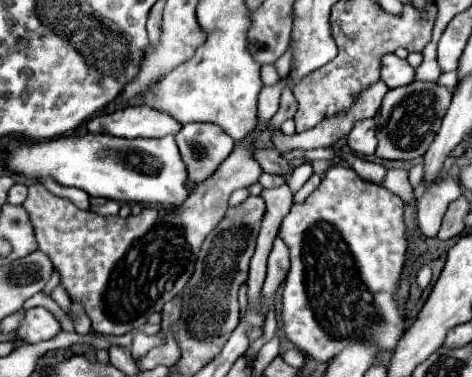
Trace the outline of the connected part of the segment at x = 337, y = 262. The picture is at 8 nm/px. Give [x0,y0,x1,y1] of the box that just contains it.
[280,165,406,361]

